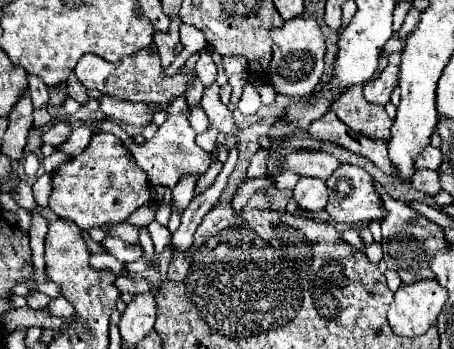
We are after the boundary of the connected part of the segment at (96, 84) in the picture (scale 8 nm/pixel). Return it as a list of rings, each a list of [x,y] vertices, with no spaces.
[[[148,50],[136,52],[134,56],[124,56],[118,62],[106,62],[104,58],[98,58],[96,54],[84,54],[74,70],[78,80],[88,88],[88,90],[100,90],[108,96],[120,98],[120,100],[130,100],[130,102],[146,102],[146,104],[156,104],[156,106],[168,106],[174,96],[184,96],[186,92],[186,82],[194,78],[194,72],[182,74],[176,72],[170,78],[164,78],[164,68],[160,66],[160,58],[156,54],[150,54]]]

